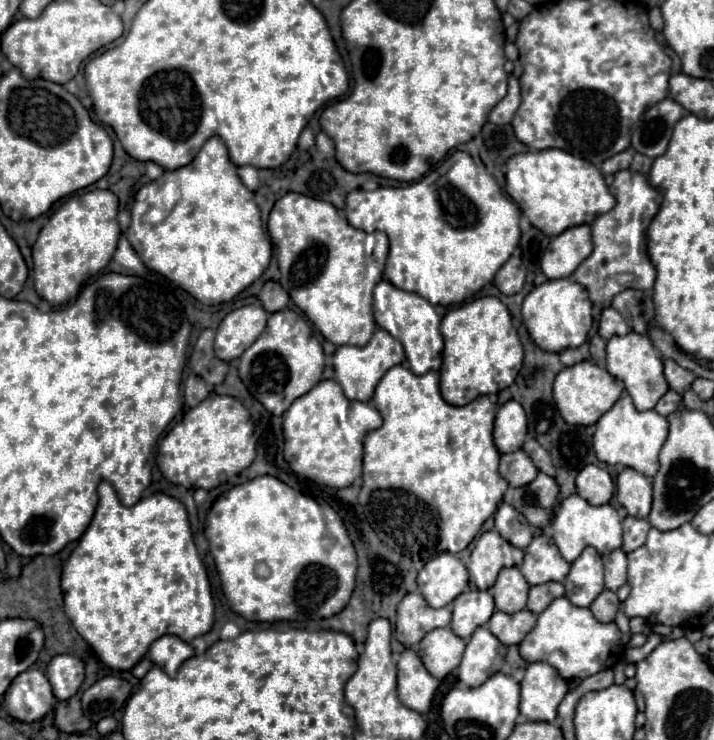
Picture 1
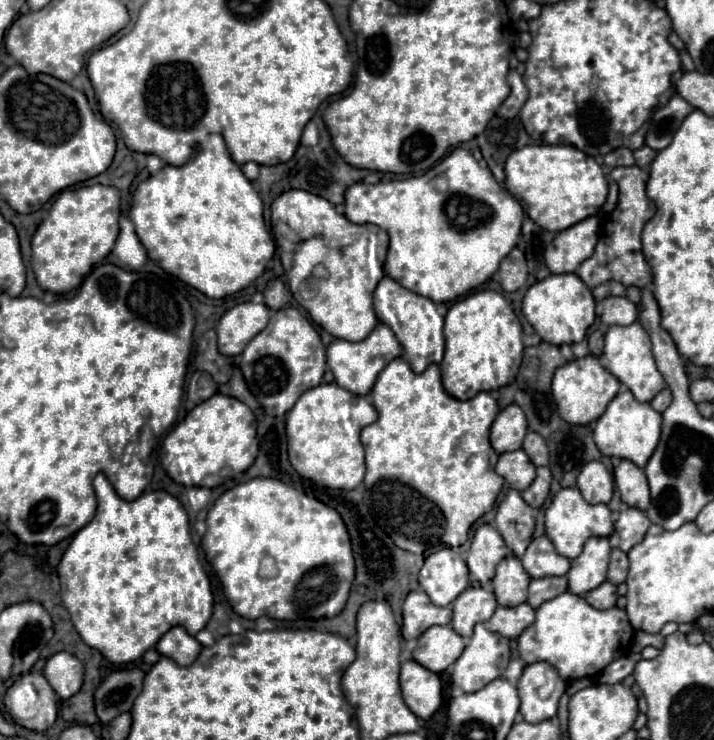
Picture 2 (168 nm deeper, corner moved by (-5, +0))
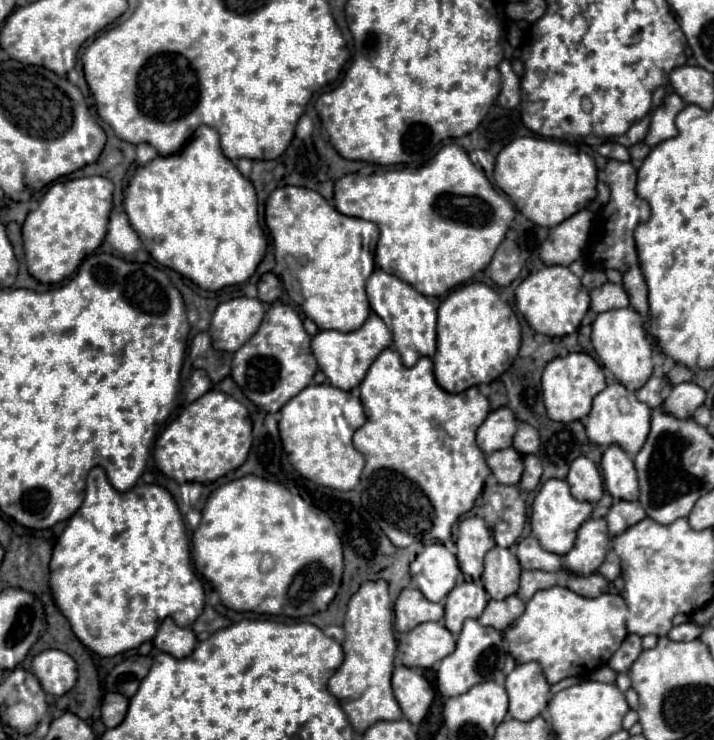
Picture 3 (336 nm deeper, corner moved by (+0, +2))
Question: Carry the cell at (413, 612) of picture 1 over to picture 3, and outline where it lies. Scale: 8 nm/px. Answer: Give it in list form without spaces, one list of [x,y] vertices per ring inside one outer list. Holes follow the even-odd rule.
[[[404,588],[394,604],[396,630],[408,632],[424,622],[438,622],[444,618],[444,606],[428,602],[420,590]]]

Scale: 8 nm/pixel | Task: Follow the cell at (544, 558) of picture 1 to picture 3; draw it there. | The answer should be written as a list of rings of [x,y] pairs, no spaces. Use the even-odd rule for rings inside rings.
[[[528,536],[516,544],[516,556],[524,570],[544,570],[544,572],[562,570],[562,558],[558,554],[544,550],[534,536]]]

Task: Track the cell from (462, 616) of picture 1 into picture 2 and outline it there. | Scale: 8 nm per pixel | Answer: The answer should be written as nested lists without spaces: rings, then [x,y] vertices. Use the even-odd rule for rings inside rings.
[[[467,588],[461,592],[461,596],[457,596],[457,600],[453,600],[451,626],[459,636],[469,638],[473,634],[473,626],[477,622],[489,620],[495,608],[497,600],[493,592],[487,592],[483,588]]]

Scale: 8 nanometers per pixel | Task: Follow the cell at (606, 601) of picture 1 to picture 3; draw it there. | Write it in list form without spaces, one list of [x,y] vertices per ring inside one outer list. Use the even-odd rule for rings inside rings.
[[[598,572],[588,578],[572,578],[568,576],[568,588],[584,598],[598,598],[608,592],[608,580]]]

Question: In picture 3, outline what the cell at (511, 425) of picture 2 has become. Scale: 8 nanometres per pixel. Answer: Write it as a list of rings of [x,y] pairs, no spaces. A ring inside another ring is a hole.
[[[498,408],[488,414],[476,434],[476,444],[488,456],[496,450],[504,450],[512,446],[512,438],[516,434],[516,416],[510,408]]]

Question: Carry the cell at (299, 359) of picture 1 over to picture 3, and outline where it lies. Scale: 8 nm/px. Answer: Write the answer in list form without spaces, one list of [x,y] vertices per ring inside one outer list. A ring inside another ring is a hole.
[[[272,304],[258,332],[234,354],[232,378],[258,408],[266,412],[278,412],[292,396],[312,382],[318,370],[316,358],[310,352],[310,340],[312,338],[308,332],[304,332],[302,320],[292,306]]]

